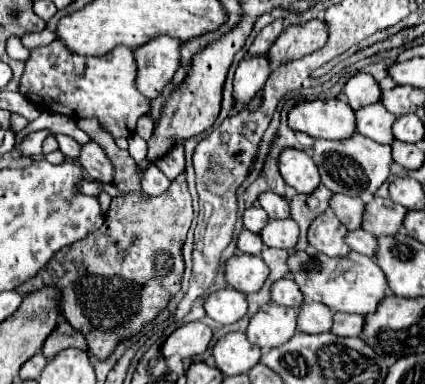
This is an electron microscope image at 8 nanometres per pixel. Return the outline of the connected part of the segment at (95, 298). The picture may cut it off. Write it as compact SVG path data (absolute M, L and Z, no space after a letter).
M78 119L76 123L112 161L114 187L122 195L112 197L104 225L96 233L54 253L36 277L24 281L16 291L26 297L44 287L60 289L60 313L86 337L88 351L96 359L106 359L122 339L138 333L178 293L184 273L182 245L192 223L192 197L184 173L162 195L144 197L130 153L122 151L96 119Z

